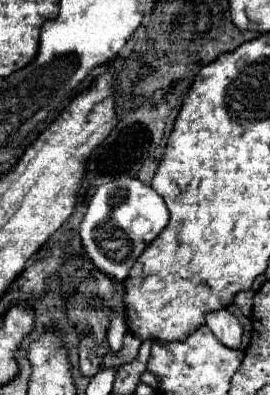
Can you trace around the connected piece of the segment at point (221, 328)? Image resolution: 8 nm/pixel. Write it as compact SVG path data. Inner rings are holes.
M217 310L205 314L205 324L217 336L217 340L227 348L235 348L235 350L241 348L243 328L241 322L229 310Z

